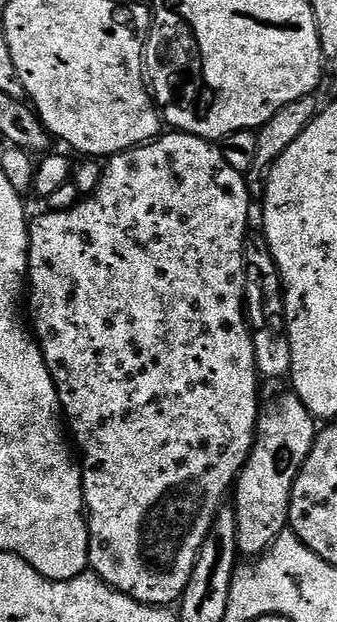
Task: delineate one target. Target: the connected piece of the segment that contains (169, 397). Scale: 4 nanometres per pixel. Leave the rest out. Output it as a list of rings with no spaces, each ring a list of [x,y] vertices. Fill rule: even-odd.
[[[177,130],[167,131],[150,141],[142,144],[139,148],[129,148],[123,152],[109,157],[102,169],[102,180],[94,187],[90,195],[83,195],[77,204],[68,210],[59,212],[43,211],[43,216],[38,216],[29,221],[30,229],[30,267],[28,269],[28,316],[32,321],[32,332],[38,342],[38,348],[44,354],[44,362],[54,379],[54,385],[58,391],[58,402],[64,413],[65,423],[68,425],[69,435],[73,443],[78,443],[77,451],[80,453],[80,467],[82,470],[82,499],[86,513],[86,523],[90,526],[90,563],[89,571],[100,577],[109,588],[115,592],[123,592],[142,604],[157,604],[159,606],[174,606],[181,601],[182,592],[188,586],[188,578],[192,578],[192,570],[196,566],[196,558],[200,554],[200,546],[204,546],[204,538],[208,536],[208,530],[212,530],[218,511],[224,507],[222,500],[231,495],[235,480],[242,472],[246,459],[250,457],[250,451],[254,445],[254,432],[258,428],[260,404],[258,408],[258,382],[260,375],[257,368],[257,358],[254,356],[253,338],[251,329],[248,327],[247,317],[244,315],[244,301],[246,298],[246,242],[248,231],[246,223],[250,220],[250,188],[246,185],[247,177],[241,172],[232,170],[228,162],[224,162],[224,154],[221,147],[215,146],[209,140],[202,140],[199,136],[193,136],[190,132]]]

